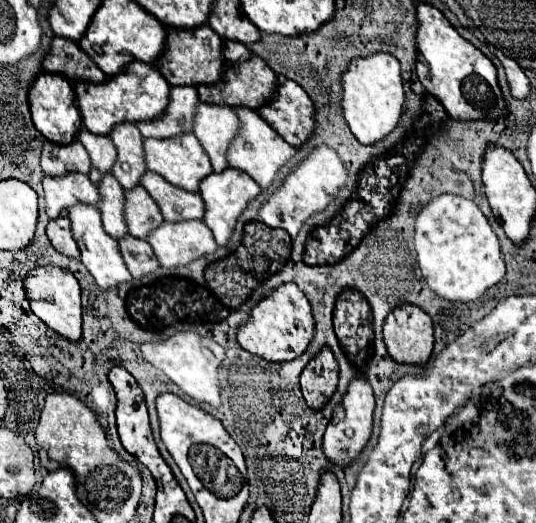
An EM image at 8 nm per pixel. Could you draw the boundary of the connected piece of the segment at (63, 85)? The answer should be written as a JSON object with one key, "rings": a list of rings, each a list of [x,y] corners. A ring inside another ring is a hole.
{"rings":[[[43,71],[43,75],[35,79],[35,87],[31,87],[29,103],[31,103],[33,123],[43,137],[47,137],[53,143],[61,143],[61,145],[71,143],[75,139],[77,131],[81,129],[81,115],[75,105],[75,93],[73,93],[73,85],[69,79],[63,79],[63,75],[51,75]]]}

